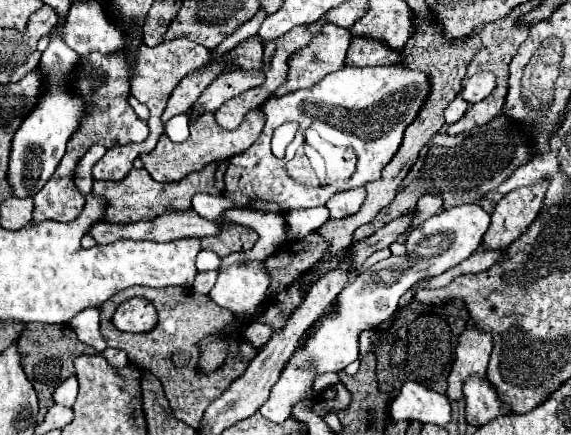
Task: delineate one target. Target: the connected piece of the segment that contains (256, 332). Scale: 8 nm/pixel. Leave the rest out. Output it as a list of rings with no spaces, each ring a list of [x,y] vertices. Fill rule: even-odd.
[[[250,323],[246,329],[244,329],[244,337],[256,347],[256,349],[262,349],[270,337],[272,337],[272,327],[270,325],[262,325],[262,323]]]

